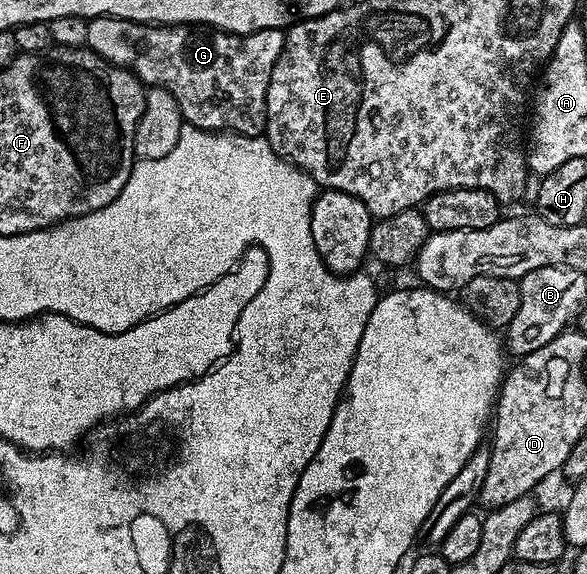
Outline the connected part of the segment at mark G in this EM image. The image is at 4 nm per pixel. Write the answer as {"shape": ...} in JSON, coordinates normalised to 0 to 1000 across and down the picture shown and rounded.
{"shape":[[[164,28],[148,45],[145,82],[169,94],[169,101],[228,125],[235,139],[254,153],[276,153],[290,160],[302,174],[313,214],[349,223],[354,230],[405,230],[409,237],[445,237],[455,206],[455,150],[462,143],[462,122],[468,122],[468,108],[486,78],[486,57],[487,51],[482,49],[457,49],[409,63],[375,56],[370,49],[325,42],[262,45],[210,31]]]}

